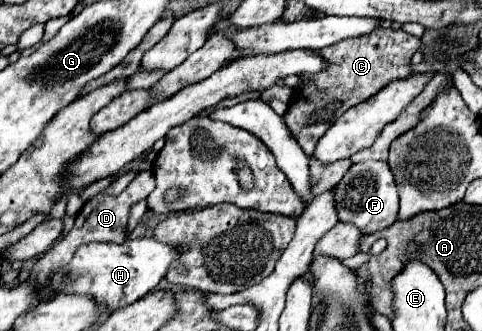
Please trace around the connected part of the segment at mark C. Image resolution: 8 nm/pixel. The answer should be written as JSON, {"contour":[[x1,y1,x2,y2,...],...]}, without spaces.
{"contour":[[387,27,387,29,377,29,377,33,357,37,353,41,339,41,337,45,325,47,323,57,331,61,331,67,315,75,301,75,309,79,311,85,305,85,299,91,299,95,285,113,285,123,299,141,305,155,313,155,317,141,331,127,331,121,313,121,313,117,333,117,333,121,337,121,349,107,369,99,389,81,409,77,411,73,409,63,413,53,419,49,419,45,421,45,419,37,405,33,403,29]]}

